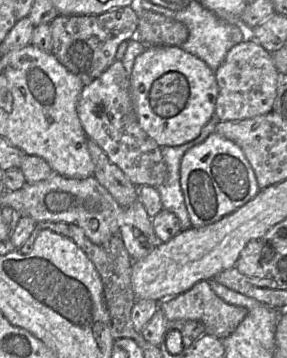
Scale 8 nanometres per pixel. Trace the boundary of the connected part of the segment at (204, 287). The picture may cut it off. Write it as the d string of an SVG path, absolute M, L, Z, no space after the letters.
M200 281L188 291L159 302L159 310L169 322L192 320L202 322L205 334L220 340L228 337L247 315L247 309L230 305L219 298L212 290L209 281Z

